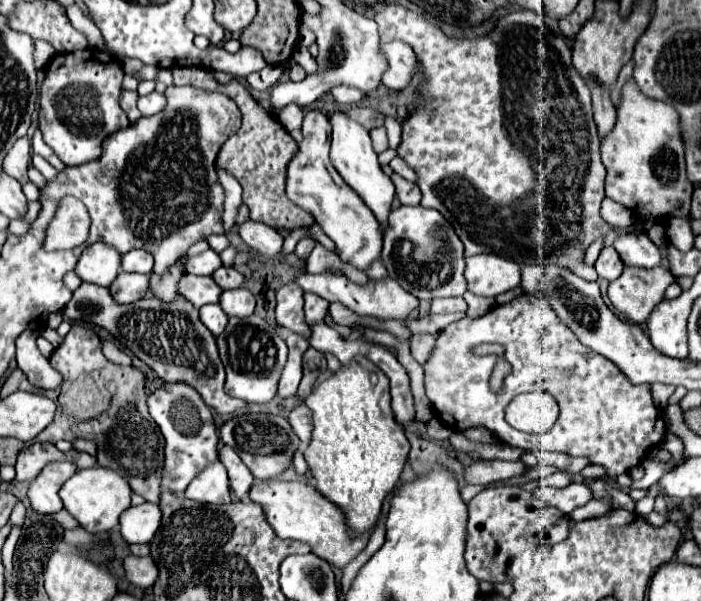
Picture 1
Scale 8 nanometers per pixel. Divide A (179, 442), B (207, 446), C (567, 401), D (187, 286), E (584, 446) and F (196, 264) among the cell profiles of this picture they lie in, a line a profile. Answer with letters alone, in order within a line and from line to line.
A B
C E
D
F

